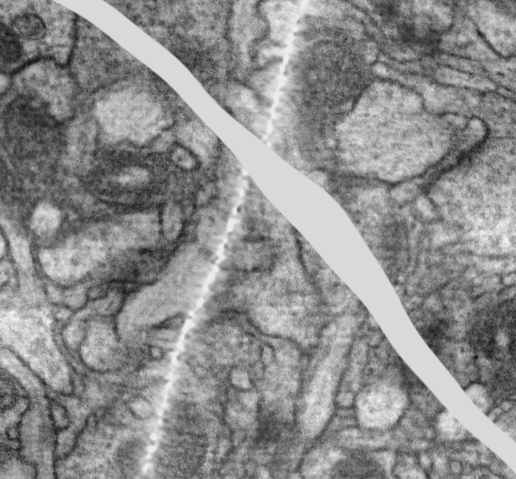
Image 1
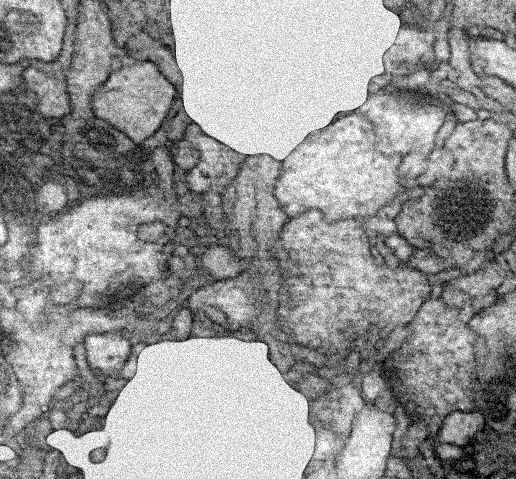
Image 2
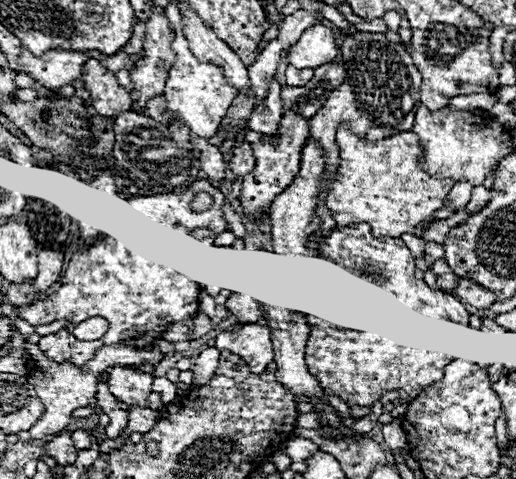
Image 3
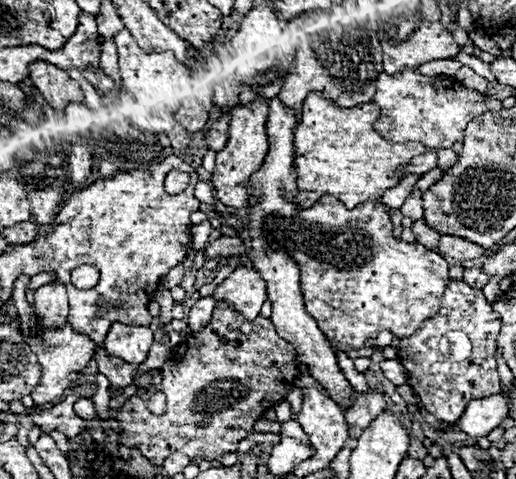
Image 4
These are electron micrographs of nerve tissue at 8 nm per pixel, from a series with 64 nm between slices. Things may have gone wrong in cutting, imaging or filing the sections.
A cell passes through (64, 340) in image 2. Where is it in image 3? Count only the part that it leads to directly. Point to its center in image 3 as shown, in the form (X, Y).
(63, 386)

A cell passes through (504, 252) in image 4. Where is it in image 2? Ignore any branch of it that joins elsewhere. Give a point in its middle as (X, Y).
(491, 279)

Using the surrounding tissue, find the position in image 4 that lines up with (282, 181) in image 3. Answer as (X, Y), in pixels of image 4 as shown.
(253, 159)

